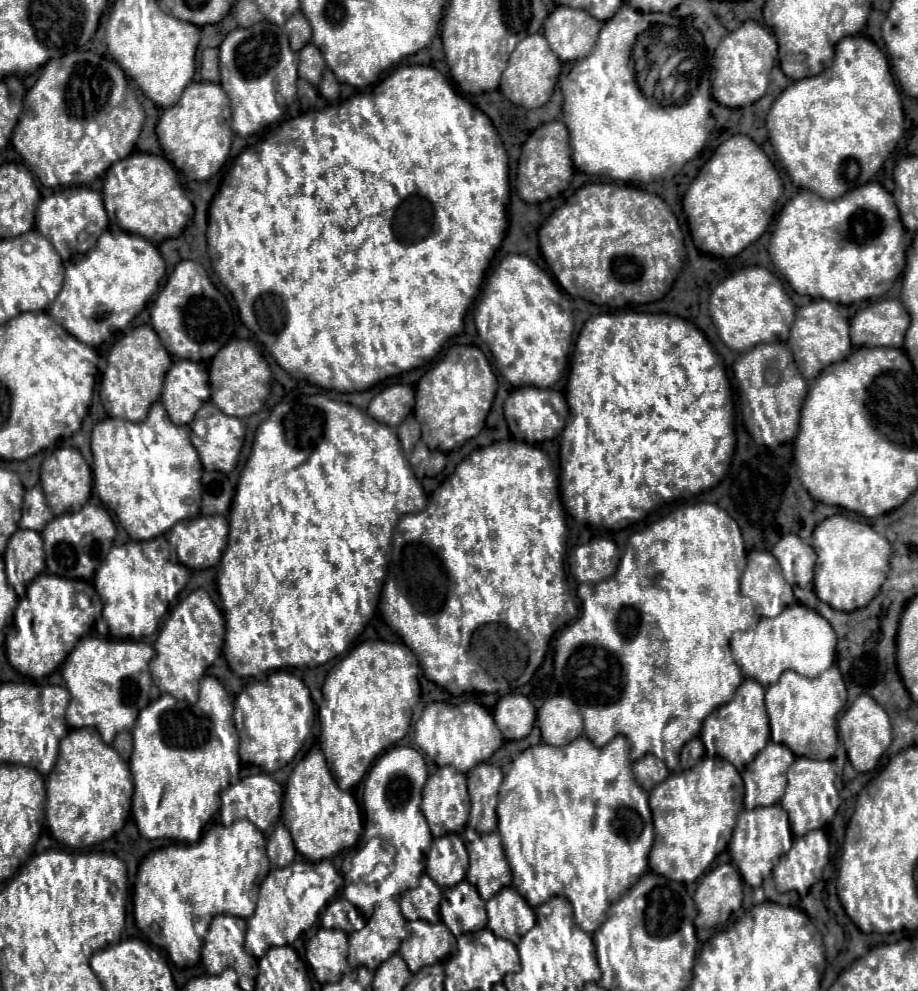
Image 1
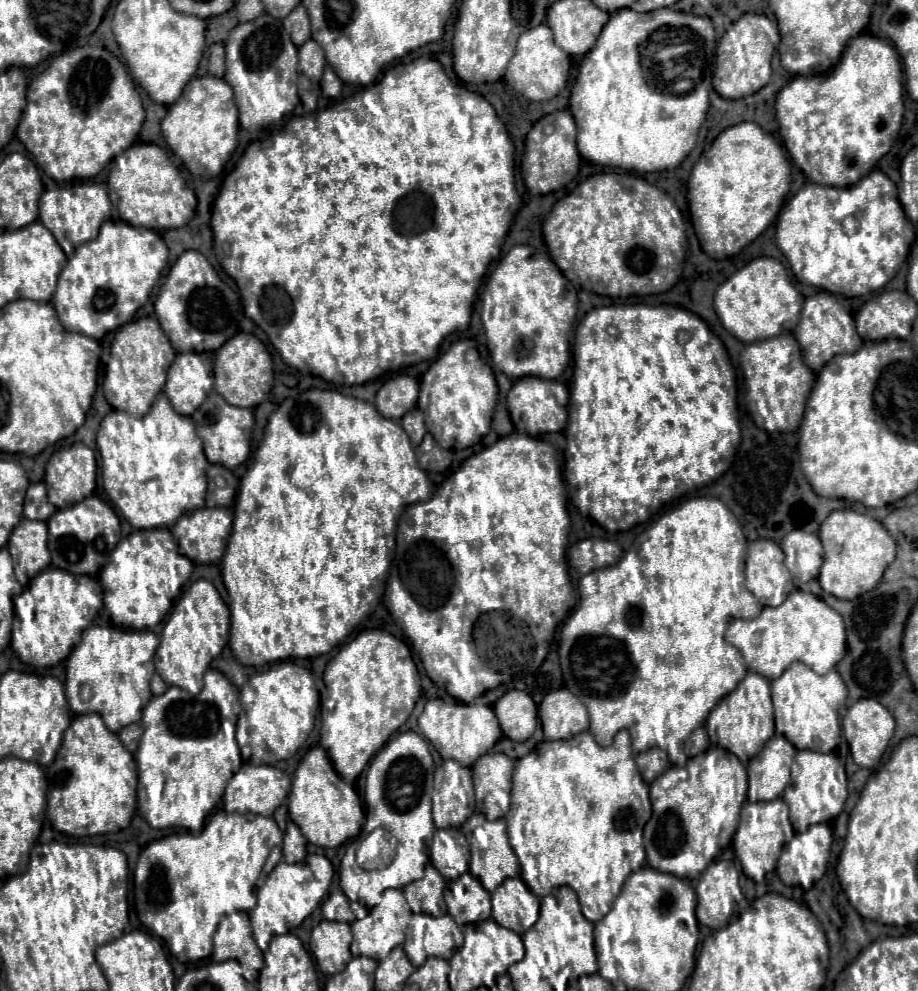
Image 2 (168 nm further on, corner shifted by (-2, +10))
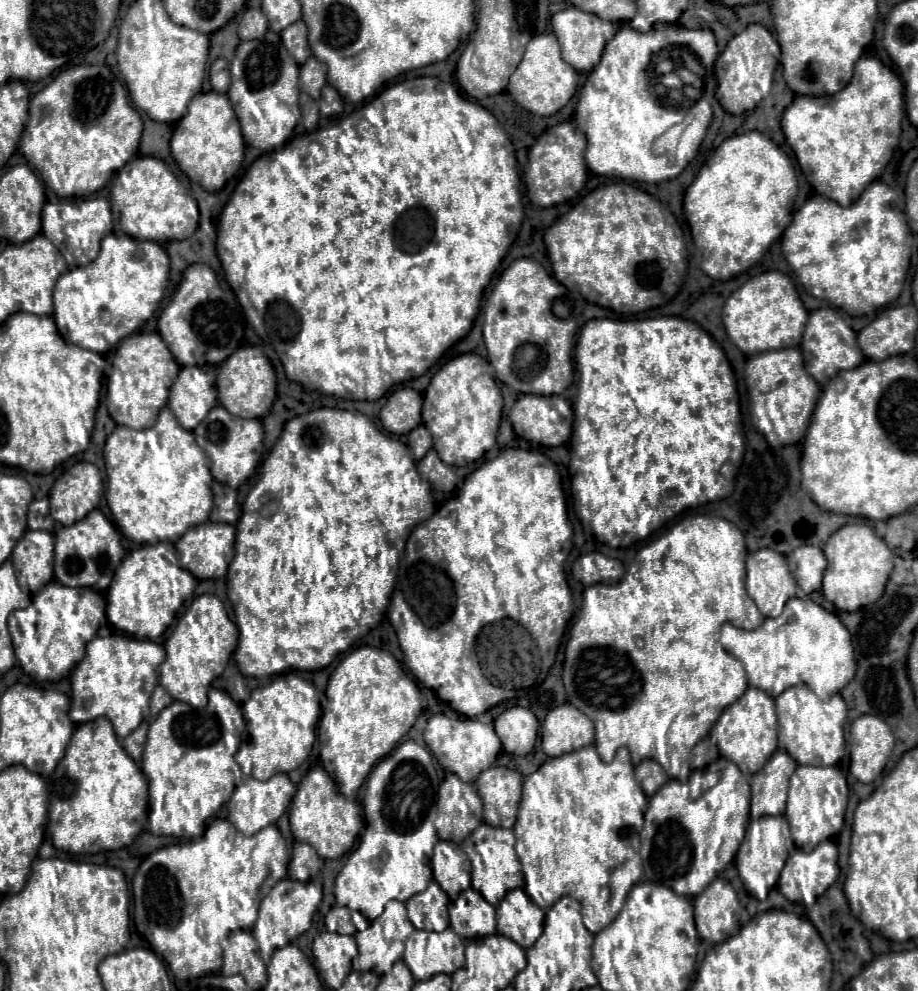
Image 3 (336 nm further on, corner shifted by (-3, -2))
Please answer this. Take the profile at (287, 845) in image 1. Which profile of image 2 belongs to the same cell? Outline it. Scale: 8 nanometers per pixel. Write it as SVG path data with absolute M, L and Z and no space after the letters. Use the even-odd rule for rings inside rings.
M288 821L288 827L284 833L282 855L284 855L286 863L298 863L306 857L306 839L292 821Z

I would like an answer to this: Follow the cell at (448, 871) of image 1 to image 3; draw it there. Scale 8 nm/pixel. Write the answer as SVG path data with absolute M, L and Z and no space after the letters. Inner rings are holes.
M439 841L431 863L435 881L451 899L457 899L461 891L471 887L471 861L461 845L453 841Z

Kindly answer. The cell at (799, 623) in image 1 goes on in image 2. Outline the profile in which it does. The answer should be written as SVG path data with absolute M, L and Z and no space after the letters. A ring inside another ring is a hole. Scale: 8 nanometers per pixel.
M792 591L780 607L764 607L756 619L736 619L726 629L726 641L744 657L750 671L776 679L788 665L800 661L818 675L828 673L846 653L846 631L842 617L822 599L806 591Z

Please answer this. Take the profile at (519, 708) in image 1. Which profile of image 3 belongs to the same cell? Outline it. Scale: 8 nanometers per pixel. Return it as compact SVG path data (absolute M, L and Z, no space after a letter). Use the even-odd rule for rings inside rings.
M515 705L495 719L495 733L499 735L507 753L523 757L537 741L539 721L529 709Z

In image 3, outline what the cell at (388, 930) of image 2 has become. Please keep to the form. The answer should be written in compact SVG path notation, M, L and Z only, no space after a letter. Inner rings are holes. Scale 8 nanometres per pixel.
M389 901L389 905L385 905L385 911L381 917L373 919L371 925L355 935L357 947L359 947L359 969L361 971L369 971L369 973L377 973L377 975L385 975L389 973L389 969L393 967L393 963L397 959L401 959L401 953L405 949L405 941L407 937L413 933L413 923L407 917L405 905L401 901Z

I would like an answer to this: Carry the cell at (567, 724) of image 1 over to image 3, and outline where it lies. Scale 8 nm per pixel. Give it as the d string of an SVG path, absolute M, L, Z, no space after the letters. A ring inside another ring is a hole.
M565 703L547 713L541 725L541 741L547 757L559 757L593 743L593 721L577 707Z

